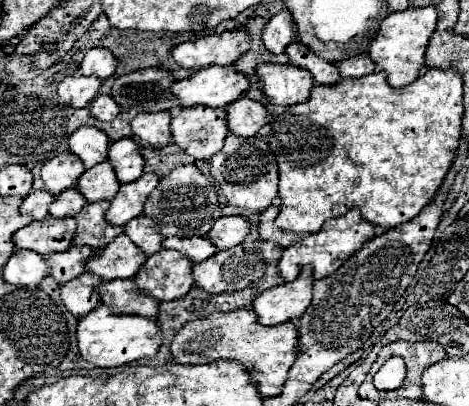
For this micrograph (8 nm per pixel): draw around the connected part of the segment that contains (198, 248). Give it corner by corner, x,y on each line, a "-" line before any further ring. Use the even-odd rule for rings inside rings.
167,237
167,239
163,239
161,247
177,249
179,253
187,255
193,263
205,261
207,257
217,253
215,245
211,241
207,241
205,237
193,237
193,239
187,239
187,237

